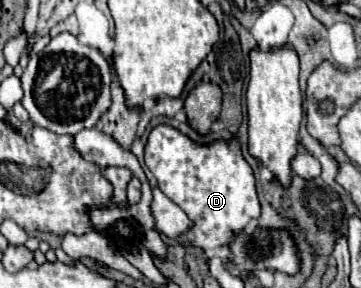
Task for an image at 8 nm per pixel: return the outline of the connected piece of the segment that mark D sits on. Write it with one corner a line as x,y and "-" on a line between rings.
160,124
148,136
146,166
156,176
158,188
194,222
190,230
194,234
192,244
204,252
228,244
232,232
240,232
250,220
260,216
256,180
236,142
198,146
176,128

